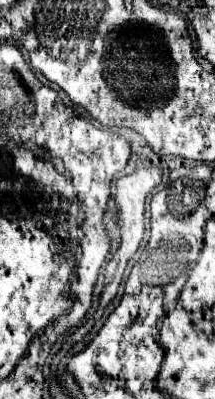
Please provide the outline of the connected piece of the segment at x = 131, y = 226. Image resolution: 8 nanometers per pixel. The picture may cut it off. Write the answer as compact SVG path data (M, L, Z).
M160 166L141 167L135 168L131 173L124 174L117 182L115 199L116 203L119 204L119 224L123 230L123 242L121 242L119 250L113 254L113 260L109 262L109 268L113 272L113 288L117 288L121 284L121 278L123 278L123 272L127 268L131 254L135 254L137 248L140 247L145 232L145 201L147 196L160 185L162 176L163 170Z

